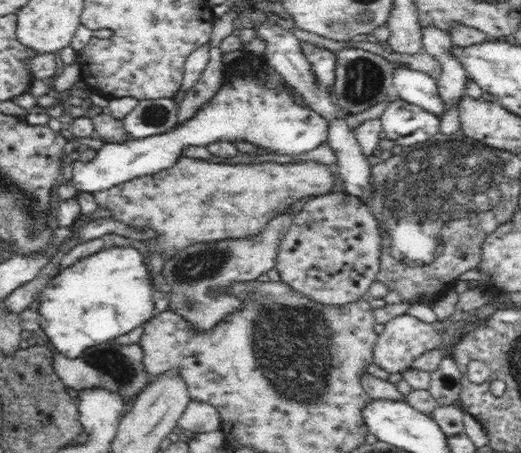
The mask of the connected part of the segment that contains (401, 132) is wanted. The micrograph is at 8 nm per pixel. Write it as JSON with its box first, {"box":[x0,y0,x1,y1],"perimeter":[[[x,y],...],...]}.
{"box":[380,98,440,147],"perimeter":[[[400,98],[388,101],[380,119],[385,139],[408,147],[437,133],[440,117]]]}

